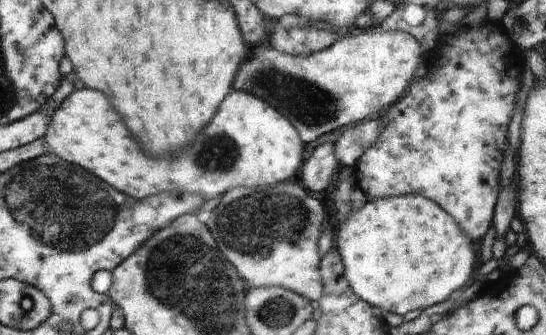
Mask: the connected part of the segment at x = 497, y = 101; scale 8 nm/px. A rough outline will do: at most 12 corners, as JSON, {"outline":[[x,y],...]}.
{"outline":[[459,25],[376,119],[369,198],[421,195],[493,226],[526,58]]}

